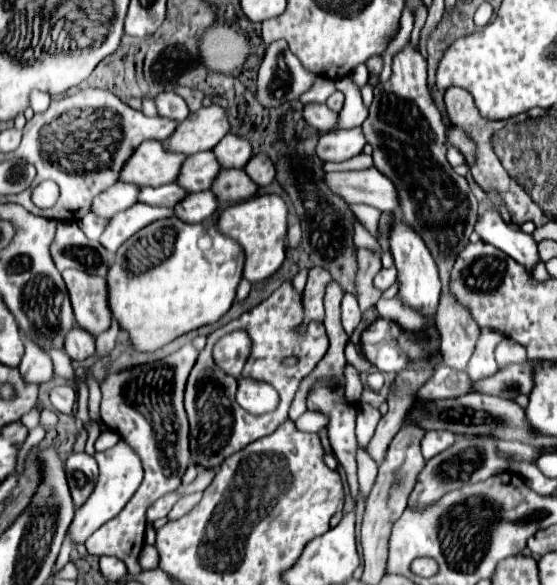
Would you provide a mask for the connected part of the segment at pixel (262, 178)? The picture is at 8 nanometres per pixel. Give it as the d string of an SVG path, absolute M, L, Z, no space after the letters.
M256 153L250 163L246 165L246 173L260 185L268 185L270 181L274 181L276 177L276 167L272 163L272 159L266 153Z

